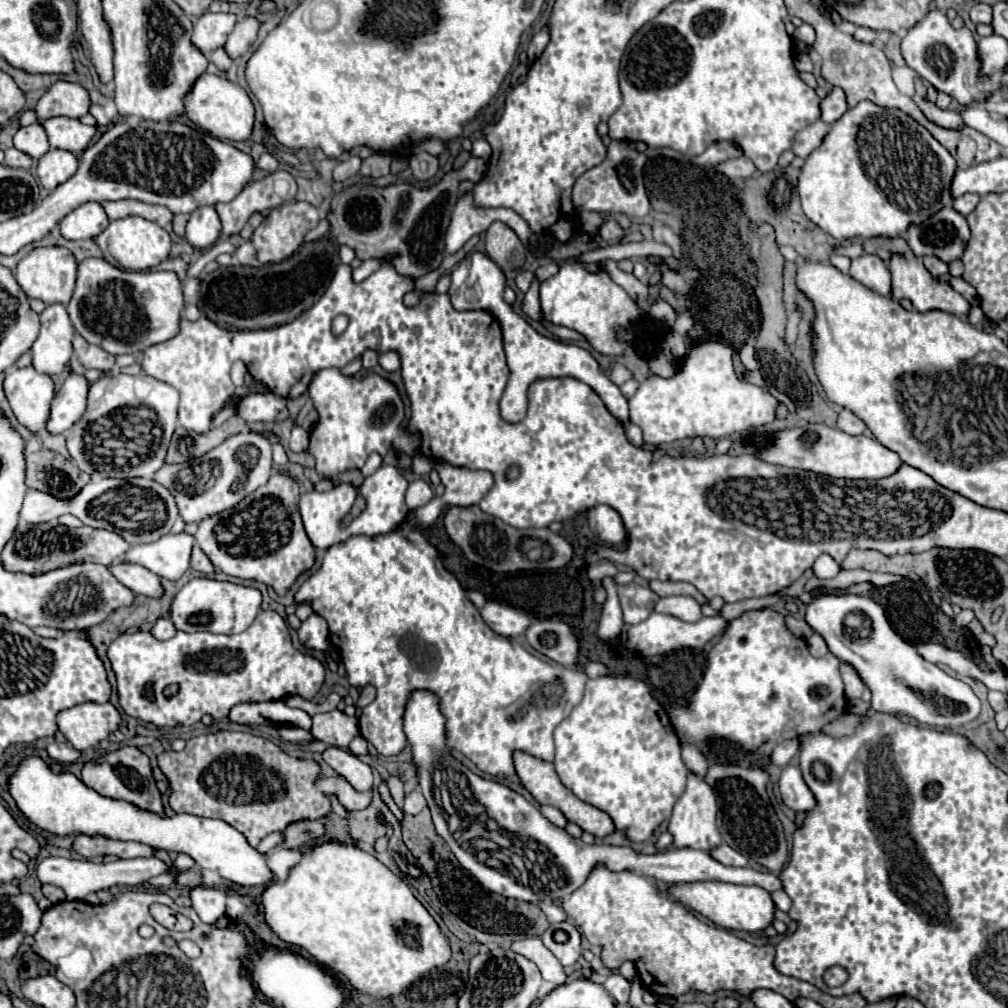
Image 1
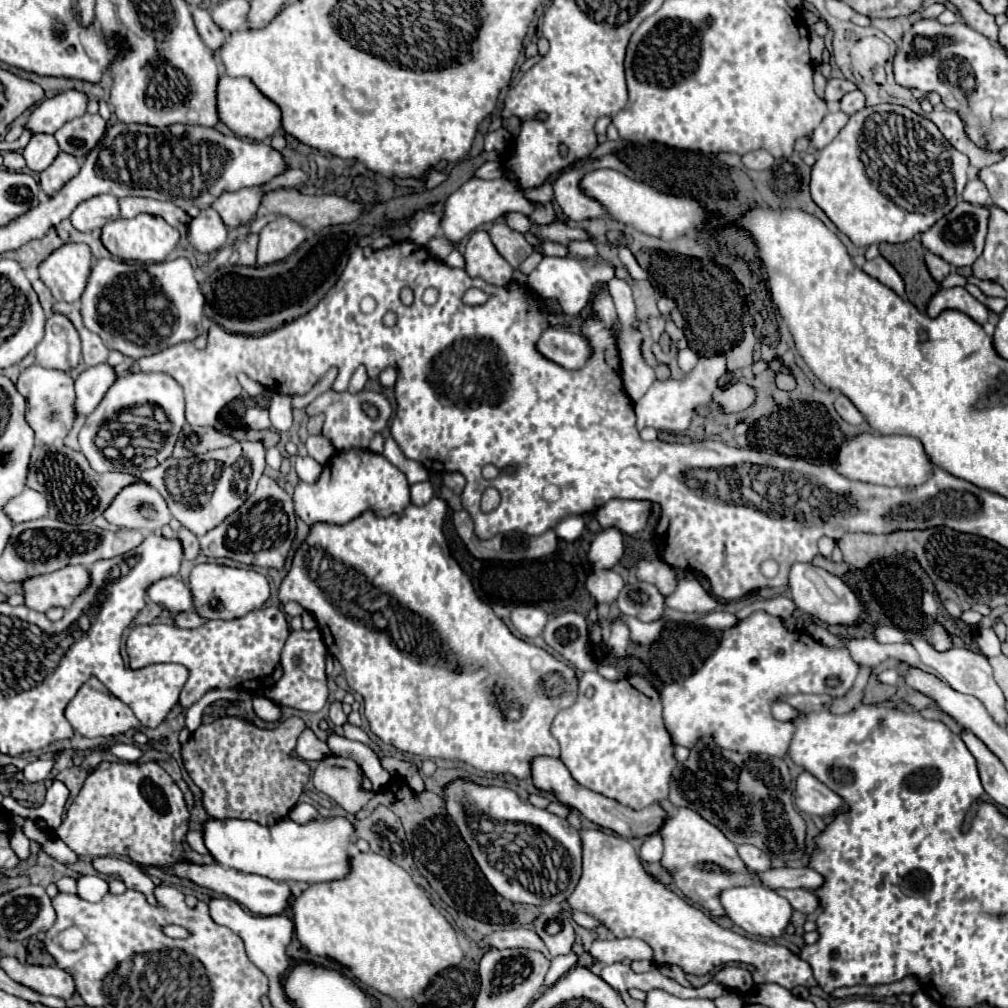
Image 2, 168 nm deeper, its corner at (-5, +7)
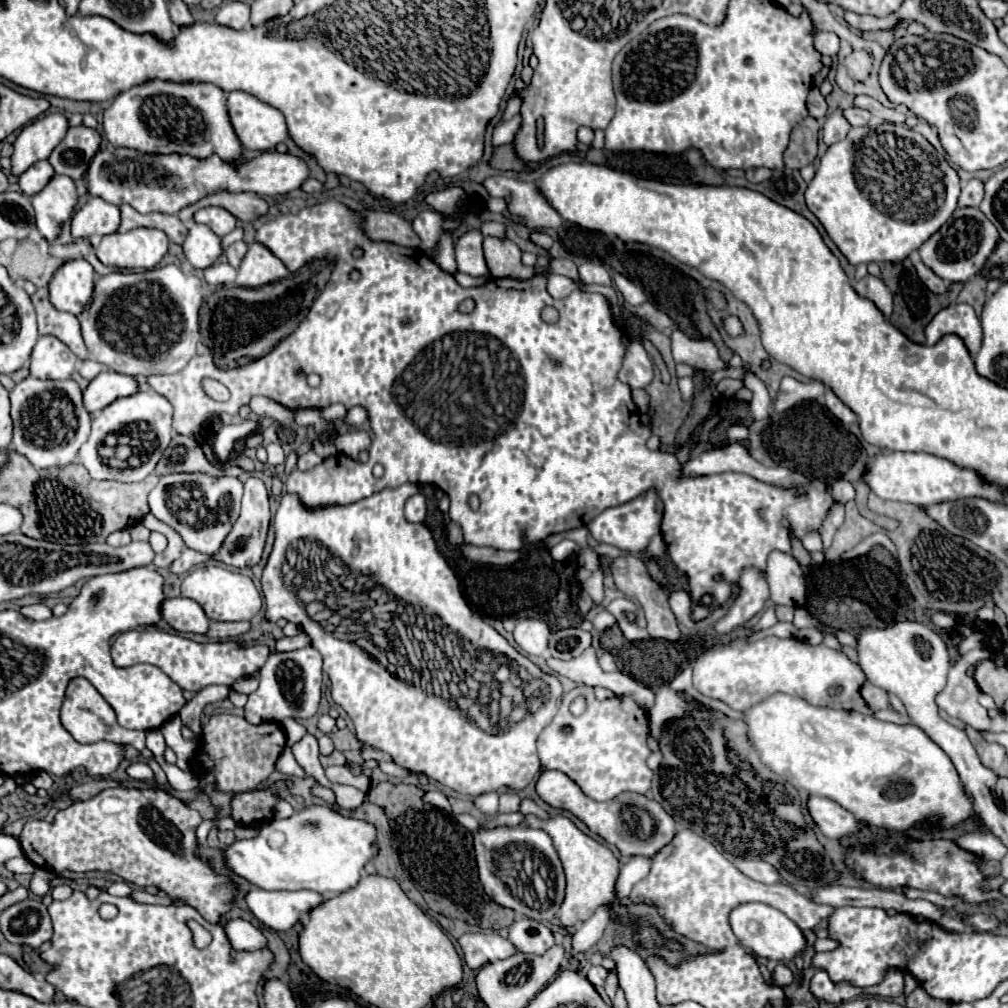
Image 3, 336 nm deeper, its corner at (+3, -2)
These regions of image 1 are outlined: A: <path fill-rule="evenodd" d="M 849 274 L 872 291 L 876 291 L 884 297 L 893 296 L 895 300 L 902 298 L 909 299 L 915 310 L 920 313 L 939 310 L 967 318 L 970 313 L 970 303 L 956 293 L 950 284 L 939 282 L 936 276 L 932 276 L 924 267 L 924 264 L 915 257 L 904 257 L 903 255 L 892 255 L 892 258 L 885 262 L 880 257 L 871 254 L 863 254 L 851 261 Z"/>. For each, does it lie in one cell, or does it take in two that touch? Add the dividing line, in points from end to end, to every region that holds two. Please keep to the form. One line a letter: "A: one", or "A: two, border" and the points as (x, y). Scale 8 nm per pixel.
A: two, border (887, 262), (886, 267), (891, 276), (892, 295)

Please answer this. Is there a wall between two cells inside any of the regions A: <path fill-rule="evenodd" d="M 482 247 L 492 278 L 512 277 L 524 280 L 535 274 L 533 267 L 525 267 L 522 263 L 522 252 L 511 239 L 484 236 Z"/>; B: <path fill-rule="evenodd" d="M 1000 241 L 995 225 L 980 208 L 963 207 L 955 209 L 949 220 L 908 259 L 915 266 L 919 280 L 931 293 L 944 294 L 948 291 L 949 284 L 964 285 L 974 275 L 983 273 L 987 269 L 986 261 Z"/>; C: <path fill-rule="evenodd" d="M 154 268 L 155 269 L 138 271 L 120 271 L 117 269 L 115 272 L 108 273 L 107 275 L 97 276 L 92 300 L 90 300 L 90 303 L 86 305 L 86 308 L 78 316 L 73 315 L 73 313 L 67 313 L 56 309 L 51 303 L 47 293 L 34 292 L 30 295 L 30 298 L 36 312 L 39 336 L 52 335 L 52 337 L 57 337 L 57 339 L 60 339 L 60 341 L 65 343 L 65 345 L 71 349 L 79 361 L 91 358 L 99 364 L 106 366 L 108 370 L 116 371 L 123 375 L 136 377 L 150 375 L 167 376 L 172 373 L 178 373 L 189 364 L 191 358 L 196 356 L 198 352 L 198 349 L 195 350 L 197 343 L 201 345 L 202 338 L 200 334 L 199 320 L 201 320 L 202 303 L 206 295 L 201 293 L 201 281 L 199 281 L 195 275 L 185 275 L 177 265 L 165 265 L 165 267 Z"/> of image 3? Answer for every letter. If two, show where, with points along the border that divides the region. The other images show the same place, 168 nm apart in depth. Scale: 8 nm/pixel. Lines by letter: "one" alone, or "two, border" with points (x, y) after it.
A: one
B: two, border (918, 252), (922, 262), (949, 283)
C: two, border (78, 316), (77, 319), (88, 357)

